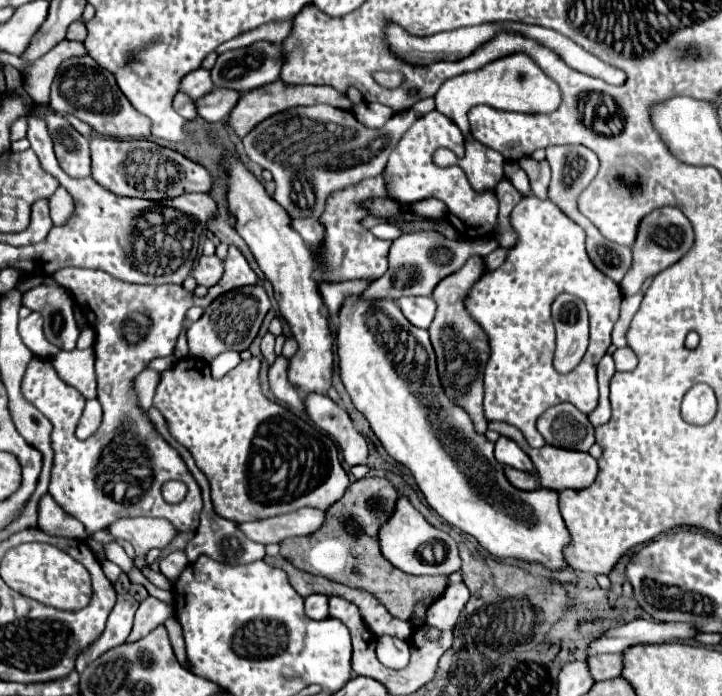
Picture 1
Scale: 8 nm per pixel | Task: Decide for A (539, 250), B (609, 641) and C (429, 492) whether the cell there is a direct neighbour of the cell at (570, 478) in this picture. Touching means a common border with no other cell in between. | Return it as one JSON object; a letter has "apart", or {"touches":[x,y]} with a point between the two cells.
{"A":{"touches":[520,431]},"B":"apart","C":{"touches":[549,488]}}

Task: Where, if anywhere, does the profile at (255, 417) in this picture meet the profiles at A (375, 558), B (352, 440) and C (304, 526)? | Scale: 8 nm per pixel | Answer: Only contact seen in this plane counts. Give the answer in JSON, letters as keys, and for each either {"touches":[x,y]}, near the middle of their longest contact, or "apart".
{"A":{"touches":[339,499]},"B":{"touches":[324,432]},"C":{"touches":[283,514]}}

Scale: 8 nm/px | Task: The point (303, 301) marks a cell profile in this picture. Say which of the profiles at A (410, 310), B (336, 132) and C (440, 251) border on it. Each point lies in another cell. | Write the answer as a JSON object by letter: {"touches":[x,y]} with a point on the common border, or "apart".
{"A":"apart","B":{"touches":[282,207]},"C":"apart"}

